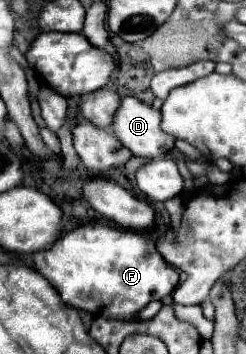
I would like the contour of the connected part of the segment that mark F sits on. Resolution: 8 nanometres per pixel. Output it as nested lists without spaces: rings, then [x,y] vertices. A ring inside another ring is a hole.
[[[83,225],[65,233],[59,243],[31,255],[33,267],[47,277],[61,299],[93,316],[131,321],[149,301],[163,299],[179,283],[179,271],[165,263],[149,233],[109,225]]]

